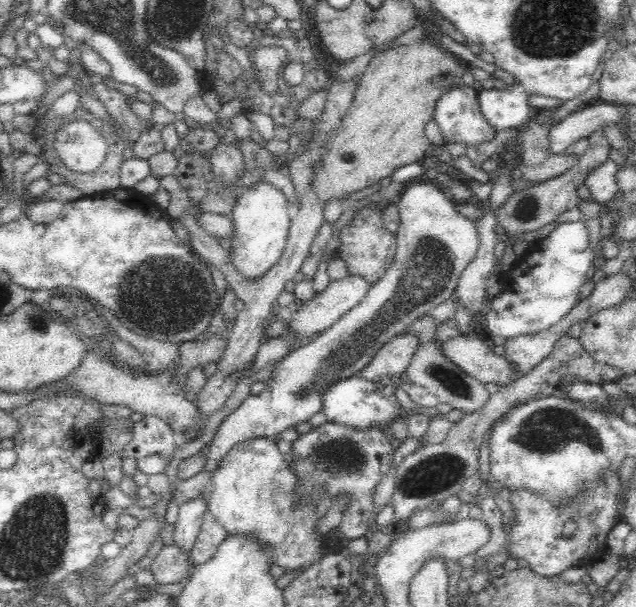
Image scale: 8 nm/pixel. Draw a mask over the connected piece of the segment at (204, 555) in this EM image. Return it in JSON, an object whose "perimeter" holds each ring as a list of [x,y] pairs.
{"perimeter":[[[207,510],[197,534],[195,543],[191,548],[191,557],[195,565],[209,561],[219,544],[228,536],[227,530],[219,524],[217,518]]]}

